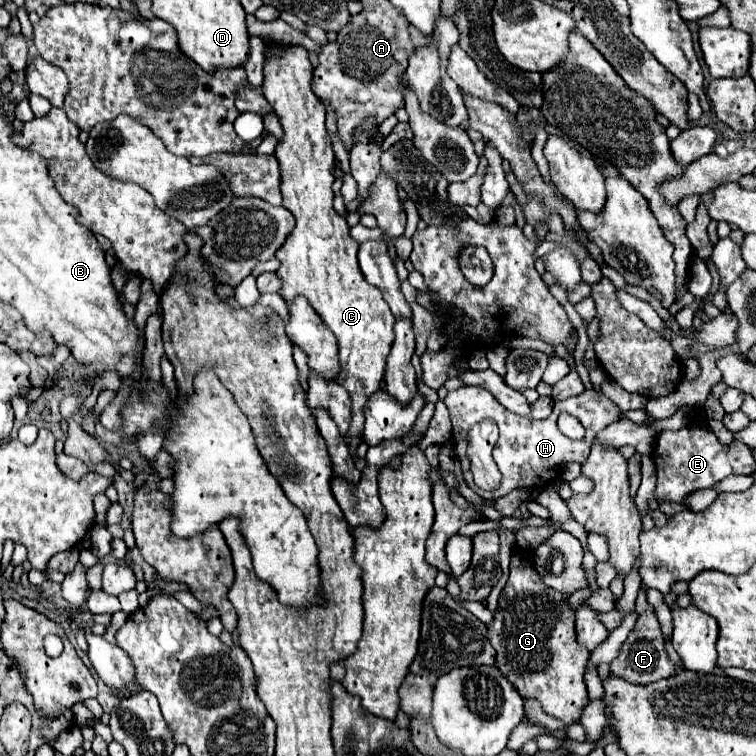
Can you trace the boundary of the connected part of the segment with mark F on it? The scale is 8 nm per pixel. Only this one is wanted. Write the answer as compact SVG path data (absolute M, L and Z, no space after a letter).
M645 611L639 615L633 631L629 633L627 641L623 643L623 649L621 649L621 655L611 663L611 673L629 681L629 683L653 683L653 681L659 681L659 679L667 679L675 673L675 665L669 661L669 655L665 651L665 641L663 641L663 635L661 635L661 629L659 629L659 621L655 617L653 611Z

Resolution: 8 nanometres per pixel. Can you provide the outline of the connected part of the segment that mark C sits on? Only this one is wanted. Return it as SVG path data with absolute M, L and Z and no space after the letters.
M265 39L265 65L263 65L263 95L273 107L275 115L279 117L279 123L283 127L283 139L279 139L275 147L275 157L279 159L281 165L281 193L283 193L283 207L289 209L295 217L295 227L291 235L287 235L287 241L281 245L281 249L275 253L279 259L279 269L277 277L283 281L281 295L283 299L293 299L295 295L303 295L309 299L311 307L319 313L319 317L325 321L325 325L335 333L339 341L339 363L341 363L341 373L337 377L337 383L343 385L353 401L353 419L351 419L351 429L347 435L347 443L351 451L357 449L361 443L361 429L363 429L363 409L367 399L379 389L383 371L385 371L385 359L391 351L393 343L393 323L395 317L385 303L381 291L373 285L369 285L359 269L357 263L357 249L359 243L349 235L349 225L343 215L337 215L333 209L333 191L331 185L335 181L335 157L331 149L331 141L325 129L325 105L321 99L313 93L311 89L311 77L313 77L313 67L309 63L309 53L303 45L285 45L285 43L275 43Z

